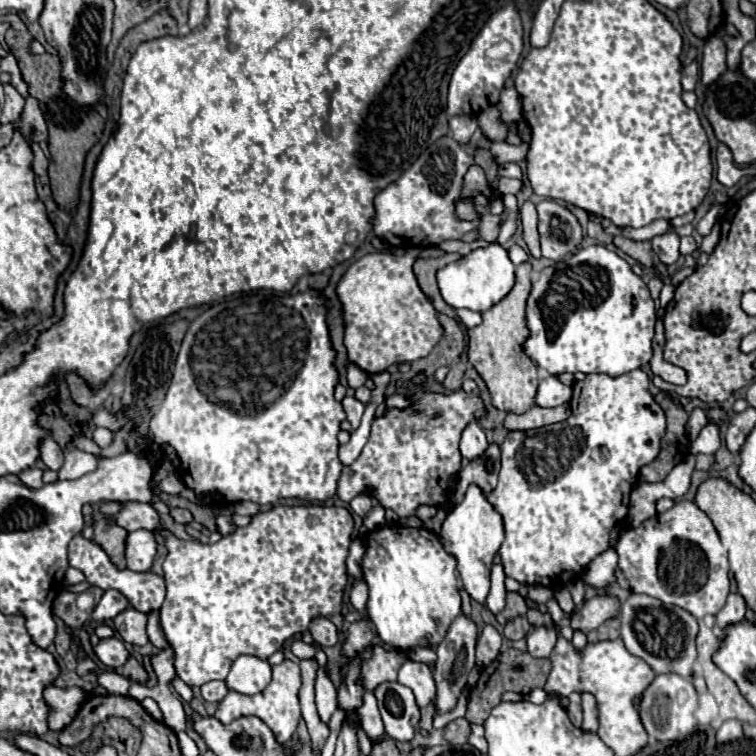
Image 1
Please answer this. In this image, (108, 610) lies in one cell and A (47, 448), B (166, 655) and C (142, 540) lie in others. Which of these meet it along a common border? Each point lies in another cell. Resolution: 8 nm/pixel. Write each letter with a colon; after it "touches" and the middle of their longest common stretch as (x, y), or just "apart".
A: apart
B: apart
C: apart

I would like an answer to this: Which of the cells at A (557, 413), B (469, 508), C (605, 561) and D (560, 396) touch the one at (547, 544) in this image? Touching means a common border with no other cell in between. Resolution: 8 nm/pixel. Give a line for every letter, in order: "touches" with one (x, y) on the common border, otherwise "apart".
A: touches (545, 425)
B: touches (502, 521)
C: touches (593, 560)
D: touches (571, 394)

